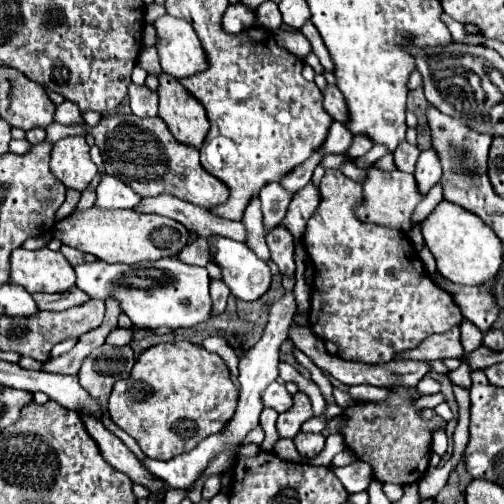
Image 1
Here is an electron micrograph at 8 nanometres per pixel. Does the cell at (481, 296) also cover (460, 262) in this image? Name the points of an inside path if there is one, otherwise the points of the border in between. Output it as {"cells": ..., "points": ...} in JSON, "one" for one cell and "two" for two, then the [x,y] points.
{"cells":"two","points":[[436,271],[443,278],[461,286],[477,287],[495,281]]}

